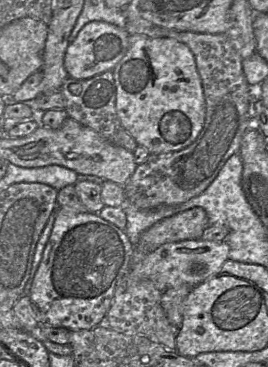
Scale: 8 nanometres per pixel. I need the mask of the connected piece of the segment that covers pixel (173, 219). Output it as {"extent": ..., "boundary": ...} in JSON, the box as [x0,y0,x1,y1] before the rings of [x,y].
{"extent":[130,207,208,268],"boundary":[[[194,207],[162,219],[140,235],[138,243],[133,246],[130,268],[161,245],[200,240],[208,226],[207,214],[201,207]]]}

